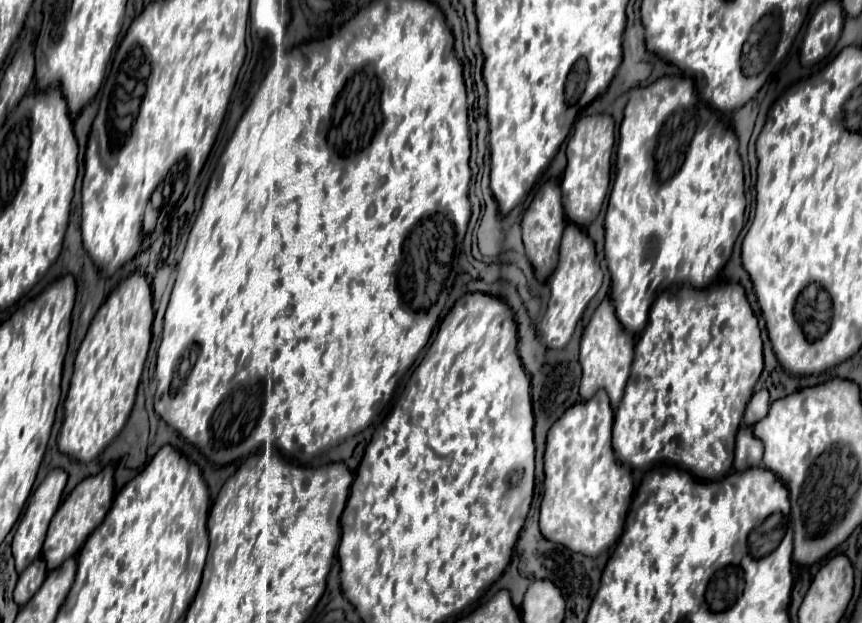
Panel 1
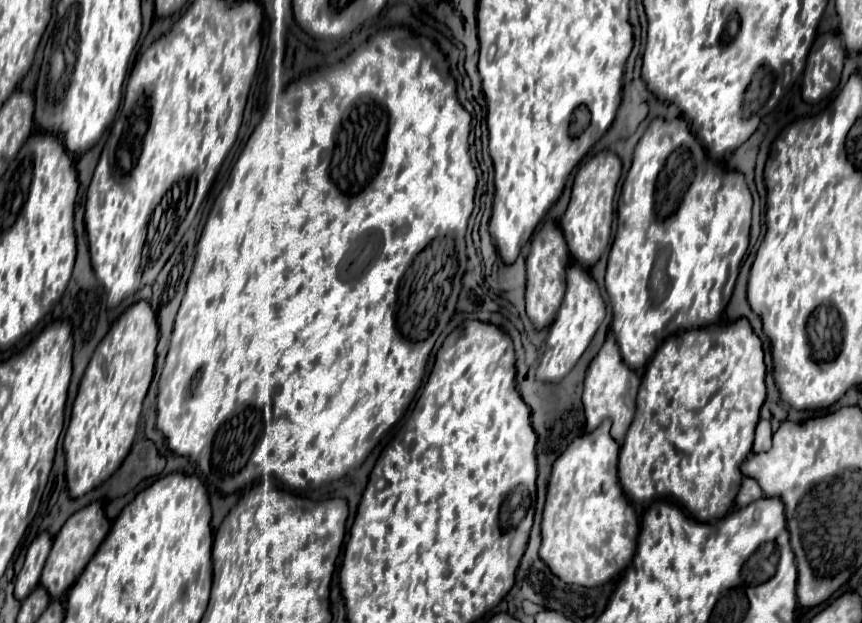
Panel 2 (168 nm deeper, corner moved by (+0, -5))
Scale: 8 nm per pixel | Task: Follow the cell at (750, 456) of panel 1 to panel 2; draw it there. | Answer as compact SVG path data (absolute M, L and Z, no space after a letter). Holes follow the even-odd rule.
M743 479L743 485L741 485L741 489L739 489L739 495L737 495L737 499L735 499L733 509L747 507L747 505L759 501L761 497L763 497L763 493L761 493L759 485L757 485L753 479Z

